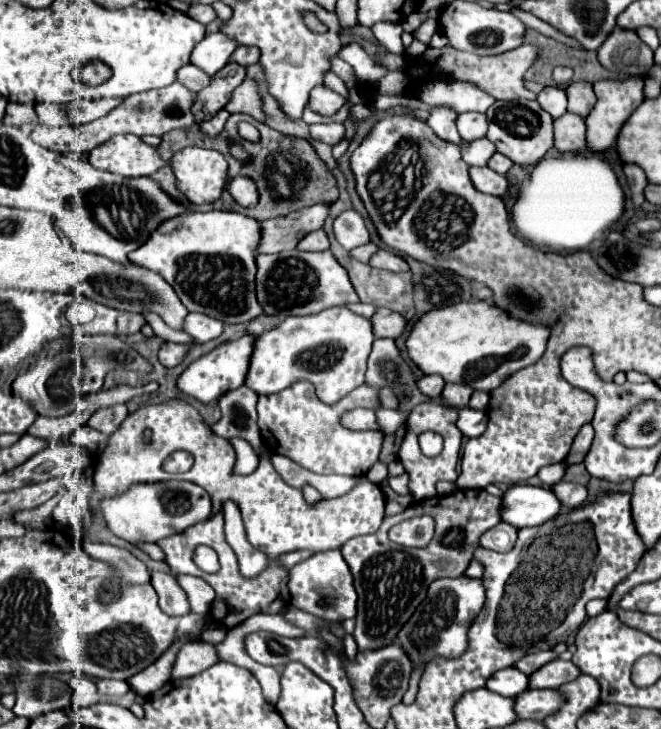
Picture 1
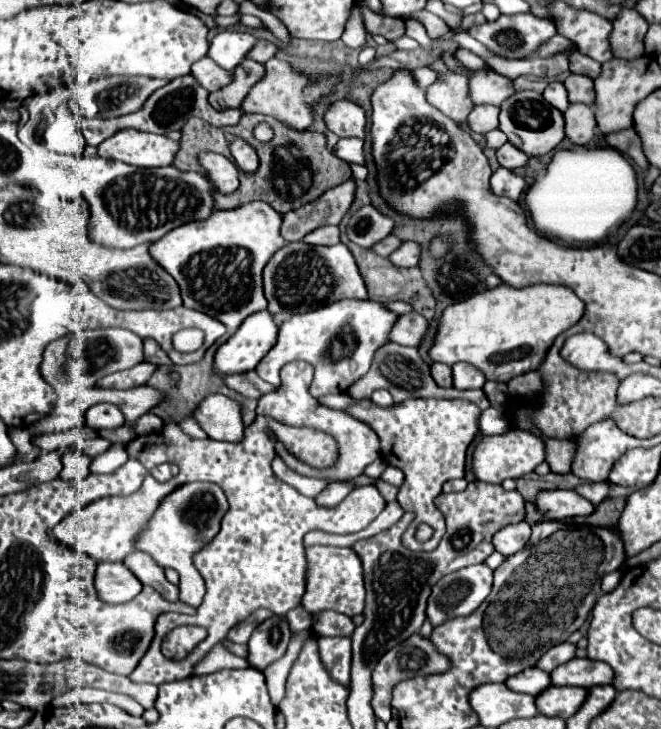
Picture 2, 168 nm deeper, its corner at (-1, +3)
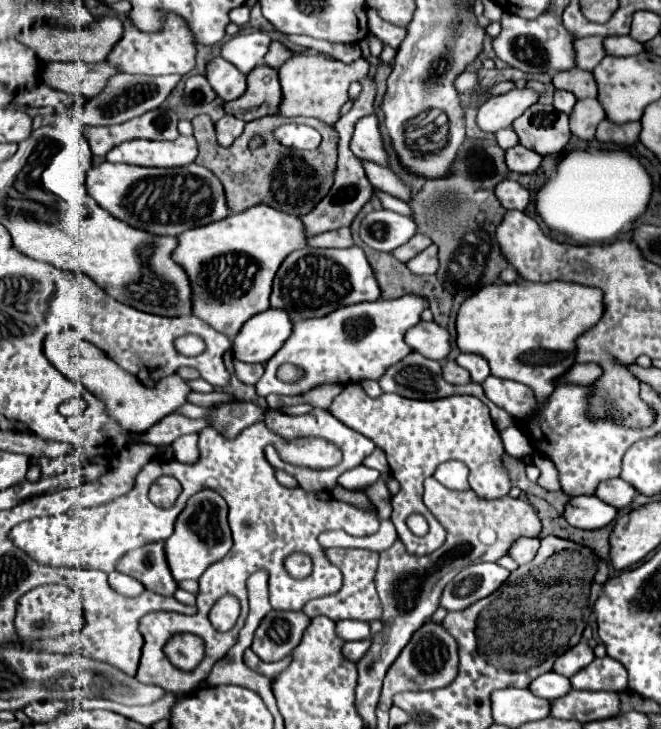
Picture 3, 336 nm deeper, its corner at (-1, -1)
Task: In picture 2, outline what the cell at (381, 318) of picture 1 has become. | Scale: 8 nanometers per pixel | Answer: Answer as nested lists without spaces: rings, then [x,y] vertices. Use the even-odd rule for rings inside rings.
[[[409,312],[409,314],[401,314],[397,318],[397,322],[393,324],[393,328],[389,332],[389,338],[391,338],[391,342],[417,348],[421,344],[425,330],[427,330],[427,320],[417,312]]]

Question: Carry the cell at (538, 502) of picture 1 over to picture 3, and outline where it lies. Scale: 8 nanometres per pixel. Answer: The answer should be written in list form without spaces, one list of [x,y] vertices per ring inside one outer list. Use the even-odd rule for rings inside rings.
[[[575,496],[565,508],[565,520],[571,526],[585,530],[599,530],[617,518],[617,508],[599,500],[597,496]]]

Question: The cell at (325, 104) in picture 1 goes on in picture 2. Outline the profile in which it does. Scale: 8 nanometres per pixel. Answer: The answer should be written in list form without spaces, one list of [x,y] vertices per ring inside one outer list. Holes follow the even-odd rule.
[[[337,100],[327,106],[327,112],[323,114],[323,120],[331,132],[337,136],[357,136],[363,138],[365,132],[365,112],[361,106],[349,102],[349,100]]]

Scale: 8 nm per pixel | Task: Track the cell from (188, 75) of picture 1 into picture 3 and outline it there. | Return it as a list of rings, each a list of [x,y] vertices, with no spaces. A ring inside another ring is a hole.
[[[215,58],[207,66],[207,80],[223,102],[235,100],[247,90],[247,76],[223,58]]]

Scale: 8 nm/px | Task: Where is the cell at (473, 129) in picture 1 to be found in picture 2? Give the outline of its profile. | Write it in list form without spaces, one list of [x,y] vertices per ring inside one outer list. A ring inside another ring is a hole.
[[[475,106],[467,116],[467,126],[477,134],[485,134],[499,126],[497,116],[499,116],[497,106]]]

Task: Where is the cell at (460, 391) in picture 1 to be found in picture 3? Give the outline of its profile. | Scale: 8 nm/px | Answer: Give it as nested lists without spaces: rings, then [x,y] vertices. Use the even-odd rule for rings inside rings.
[[[459,354],[457,356],[457,364],[467,368],[471,372],[471,380],[473,382],[483,382],[489,376],[489,364],[483,356],[479,354]]]

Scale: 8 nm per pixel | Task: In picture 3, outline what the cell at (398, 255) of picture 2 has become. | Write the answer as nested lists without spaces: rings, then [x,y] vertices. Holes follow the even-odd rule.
[[[431,244],[427,250],[423,250],[419,256],[407,262],[411,272],[415,274],[435,274],[439,270],[439,258],[437,258],[437,246]]]

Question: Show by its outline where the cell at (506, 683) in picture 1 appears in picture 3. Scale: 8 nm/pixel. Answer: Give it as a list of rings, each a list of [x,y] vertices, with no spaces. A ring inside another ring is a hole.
[[[547,672],[547,674],[541,674],[537,680],[533,680],[529,690],[535,696],[541,696],[545,700],[557,700],[571,692],[571,682],[569,682],[569,678],[565,678],[557,672]]]

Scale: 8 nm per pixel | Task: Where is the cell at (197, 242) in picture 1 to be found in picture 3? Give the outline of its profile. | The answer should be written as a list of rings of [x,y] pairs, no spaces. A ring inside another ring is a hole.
[[[257,204],[245,212],[229,214],[225,220],[183,232],[179,236],[179,246],[177,246],[177,252],[173,252],[173,258],[181,266],[185,266],[189,274],[189,280],[193,286],[193,314],[205,320],[217,332],[223,332],[231,338],[241,330],[241,326],[251,316],[269,308],[269,296],[271,296],[271,284],[273,284],[275,272],[293,250],[299,250],[305,246],[307,246],[307,234],[299,216],[279,212],[265,204]]]

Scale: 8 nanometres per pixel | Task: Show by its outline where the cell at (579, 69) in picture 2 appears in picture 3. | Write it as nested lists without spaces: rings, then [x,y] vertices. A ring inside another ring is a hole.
[[[587,36],[577,40],[577,66],[583,70],[593,70],[603,58],[605,58],[605,48],[603,48],[603,36]]]

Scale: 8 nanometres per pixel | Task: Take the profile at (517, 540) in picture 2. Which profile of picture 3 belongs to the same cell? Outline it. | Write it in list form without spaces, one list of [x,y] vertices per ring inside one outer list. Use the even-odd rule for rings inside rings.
[[[521,538],[517,540],[517,544],[513,544],[513,548],[509,550],[509,556],[517,562],[517,564],[527,564],[535,558],[539,550],[539,540],[529,540],[529,538]]]

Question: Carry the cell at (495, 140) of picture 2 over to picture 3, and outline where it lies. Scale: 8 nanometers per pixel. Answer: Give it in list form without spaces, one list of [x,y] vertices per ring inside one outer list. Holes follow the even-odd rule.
[[[505,128],[505,130],[497,132],[497,134],[495,134],[495,138],[497,138],[497,142],[499,142],[499,146],[501,146],[503,150],[513,148],[513,146],[517,146],[517,144],[519,144],[519,138],[517,138],[517,134],[515,134],[515,130],[513,130],[513,128]]]

